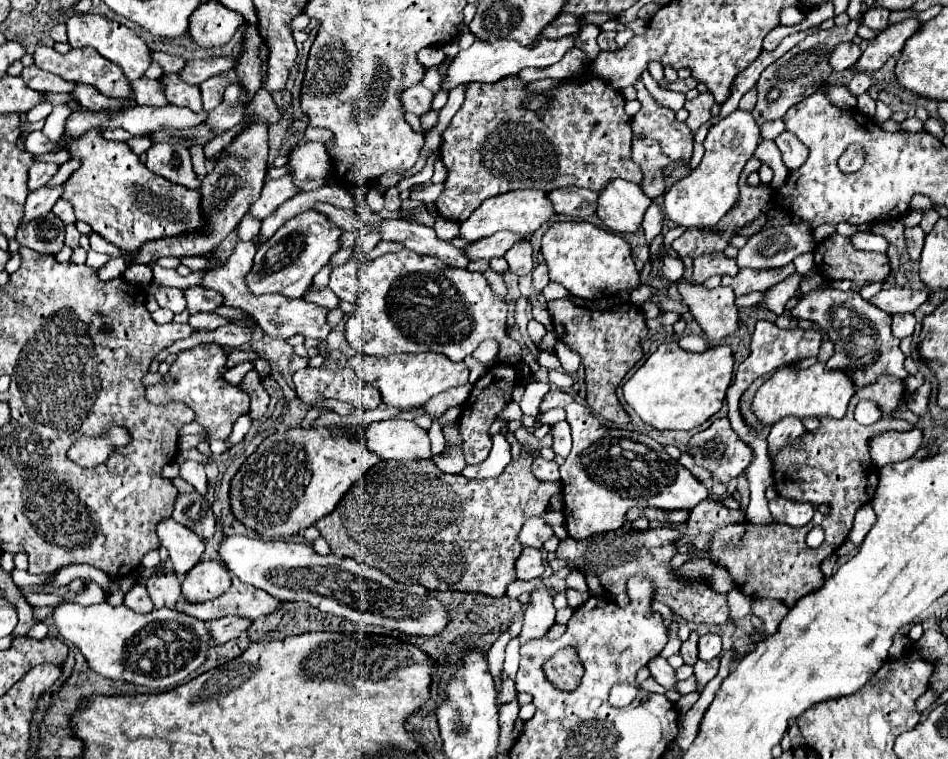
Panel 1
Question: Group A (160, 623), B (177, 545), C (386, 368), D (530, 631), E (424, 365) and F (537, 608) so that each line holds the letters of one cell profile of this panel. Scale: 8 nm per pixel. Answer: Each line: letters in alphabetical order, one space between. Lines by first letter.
A
B
C E
D F

